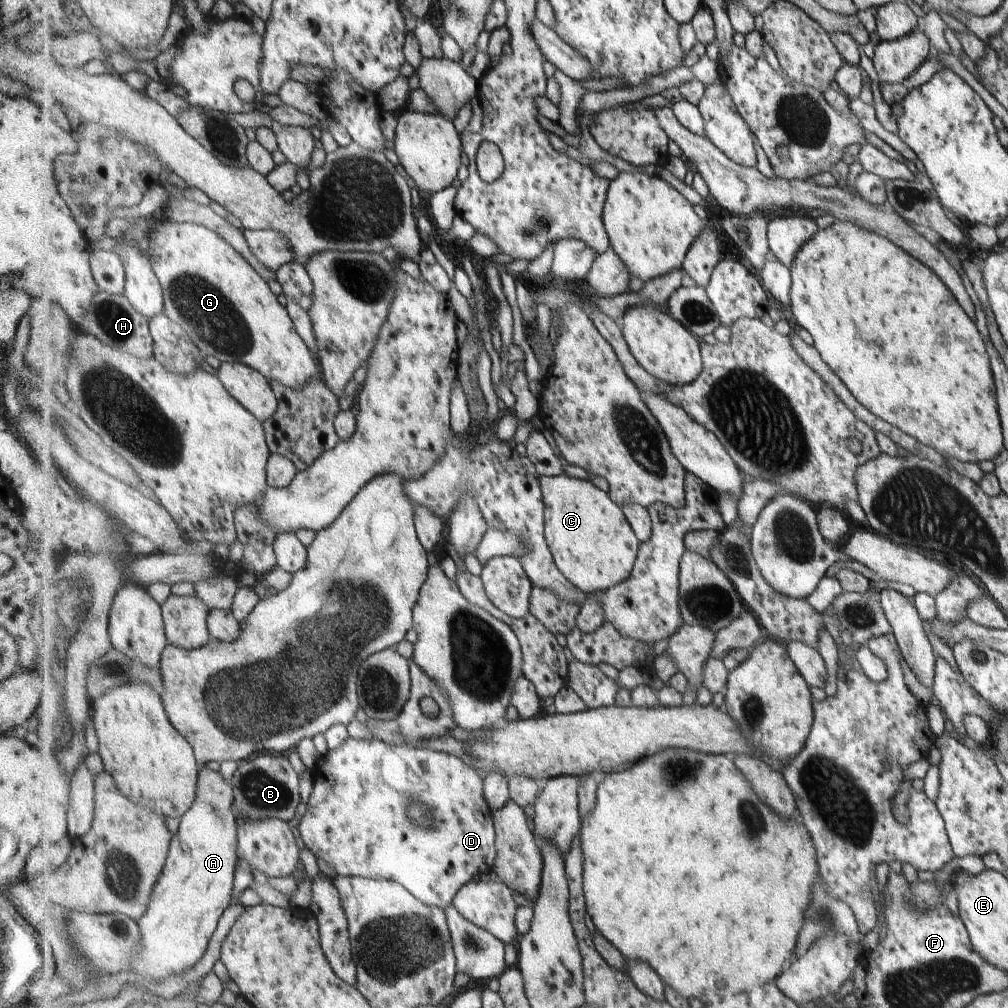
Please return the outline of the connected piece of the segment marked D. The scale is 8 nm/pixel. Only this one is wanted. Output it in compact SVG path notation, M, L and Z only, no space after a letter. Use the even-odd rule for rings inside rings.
M349 737L345 744L339 748L327 750L324 757L317 765L317 771L314 773L314 789L307 803L306 812L299 824L300 836L305 844L317 858L323 859L329 866L343 876L369 877L372 879L396 880L405 885L417 898L420 898L425 904L438 906L446 909L453 905L457 893L474 878L477 879L481 872L493 870L498 856L496 845L496 823L494 820L494 811L486 798L484 797L484 778L477 770L470 767L461 757L453 753L434 751L425 747L412 745L390 745L380 738L357 740ZM419 800L433 814L431 822L427 825L419 825L408 816L408 806L411 801Z

